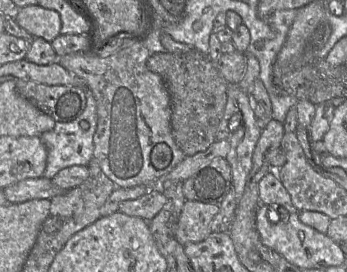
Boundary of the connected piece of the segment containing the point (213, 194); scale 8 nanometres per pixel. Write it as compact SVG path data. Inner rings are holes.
M215 158L183 182L187 200L220 204L232 188L232 170L225 158Z

